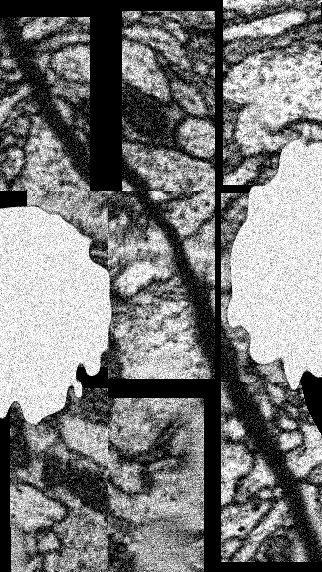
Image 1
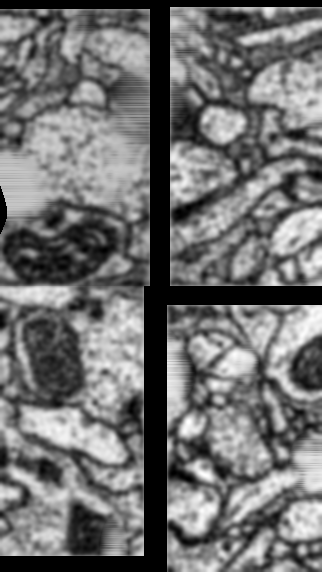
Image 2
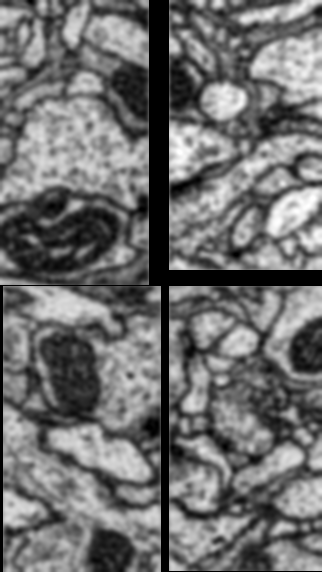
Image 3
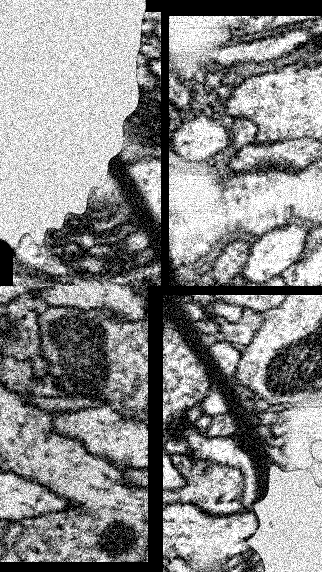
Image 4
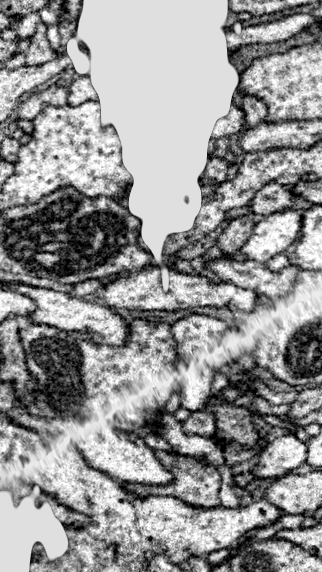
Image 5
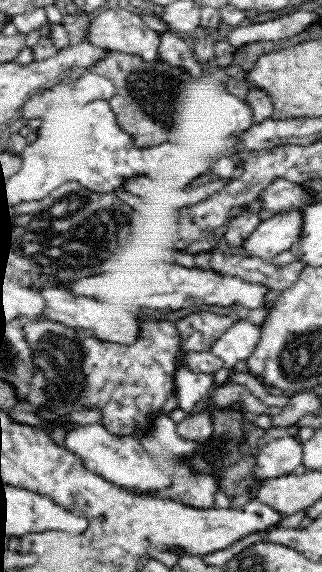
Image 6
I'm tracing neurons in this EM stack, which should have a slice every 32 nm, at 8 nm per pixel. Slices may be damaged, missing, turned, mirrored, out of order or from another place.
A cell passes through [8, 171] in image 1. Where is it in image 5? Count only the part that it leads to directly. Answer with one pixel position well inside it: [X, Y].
[9, 151]

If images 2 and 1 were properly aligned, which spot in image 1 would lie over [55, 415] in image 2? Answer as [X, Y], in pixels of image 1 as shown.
[99, 433]

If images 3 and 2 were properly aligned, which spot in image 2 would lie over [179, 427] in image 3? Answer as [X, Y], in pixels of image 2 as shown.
[178, 448]

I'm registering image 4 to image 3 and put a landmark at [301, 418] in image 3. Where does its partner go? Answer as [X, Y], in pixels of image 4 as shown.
[277, 439]

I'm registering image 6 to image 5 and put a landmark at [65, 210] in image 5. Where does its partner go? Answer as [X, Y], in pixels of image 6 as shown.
[71, 207]

